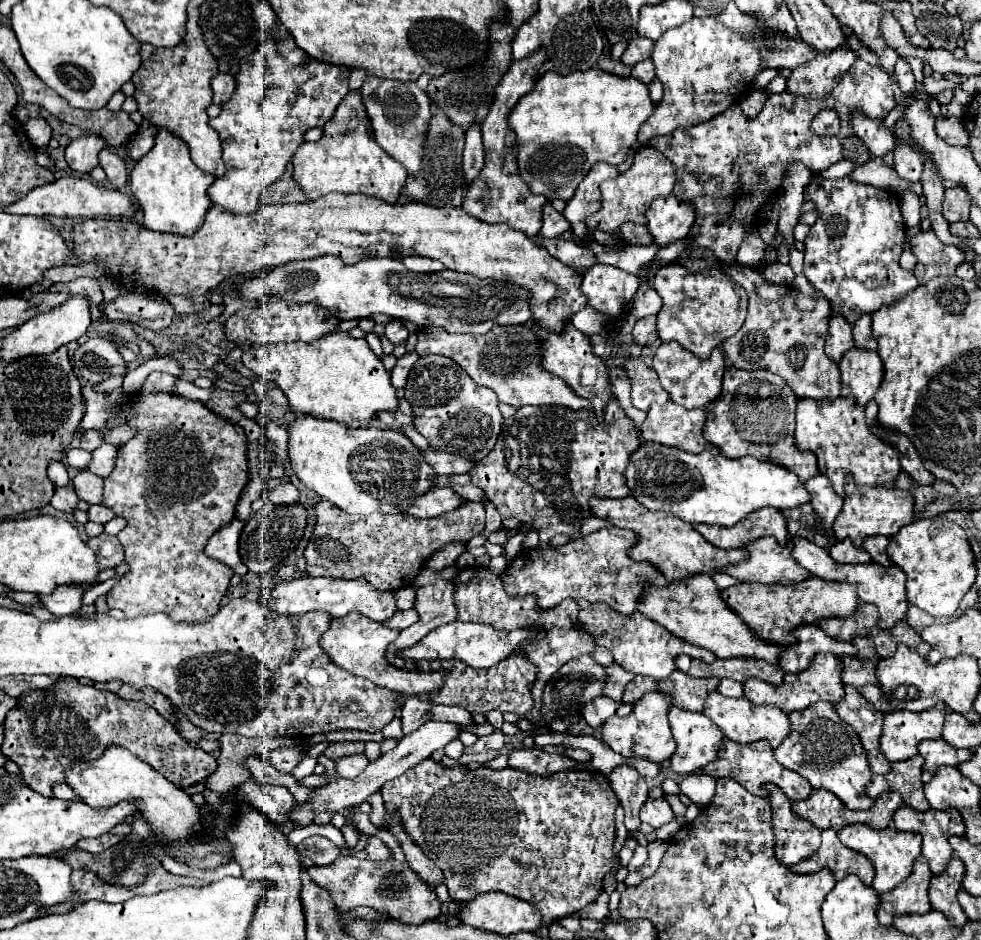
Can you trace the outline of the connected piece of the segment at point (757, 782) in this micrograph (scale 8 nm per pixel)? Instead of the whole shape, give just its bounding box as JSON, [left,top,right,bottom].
[702,740,812,800]

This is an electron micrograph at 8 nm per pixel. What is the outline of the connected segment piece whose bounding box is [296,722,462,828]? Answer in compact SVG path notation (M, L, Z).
M426 722L422 724L416 732L404 736L400 740L400 744L382 754L378 760L370 762L366 766L366 770L358 776L358 778L352 778L352 780L346 780L346 778L336 778L334 782L330 782L328 786L324 788L316 788L312 792L312 802L306 802L306 804L300 804L300 812L296 812L296 820L300 820L300 828L302 826L308 826L312 822L312 810L324 810L324 812L338 812L338 810L344 810L344 808L352 808L352 806L360 806L370 794L378 792L388 780L394 780L398 778L400 774L404 774L406 770L414 768L418 762L422 762L424 758L430 758L430 754L434 750L442 750L450 740L458 738L460 734L460 726L458 724L452 724L452 722Z

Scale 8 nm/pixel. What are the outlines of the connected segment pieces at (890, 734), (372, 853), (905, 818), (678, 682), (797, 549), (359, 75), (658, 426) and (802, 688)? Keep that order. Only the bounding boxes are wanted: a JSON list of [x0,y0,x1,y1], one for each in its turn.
[[880,701,946,762],[366,836,392,862],[892,806,964,874],[670,670,718,712],[792,536,840,580],[349,69,366,92],[640,400,718,454],[744,654,844,714]]

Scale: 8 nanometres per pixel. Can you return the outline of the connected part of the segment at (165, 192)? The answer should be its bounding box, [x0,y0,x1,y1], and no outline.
[130,128,214,236]

